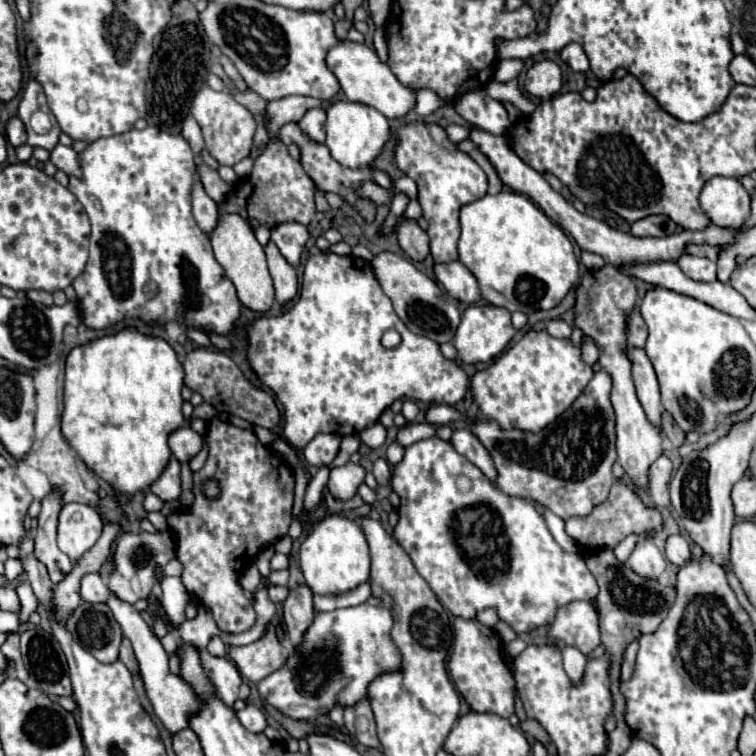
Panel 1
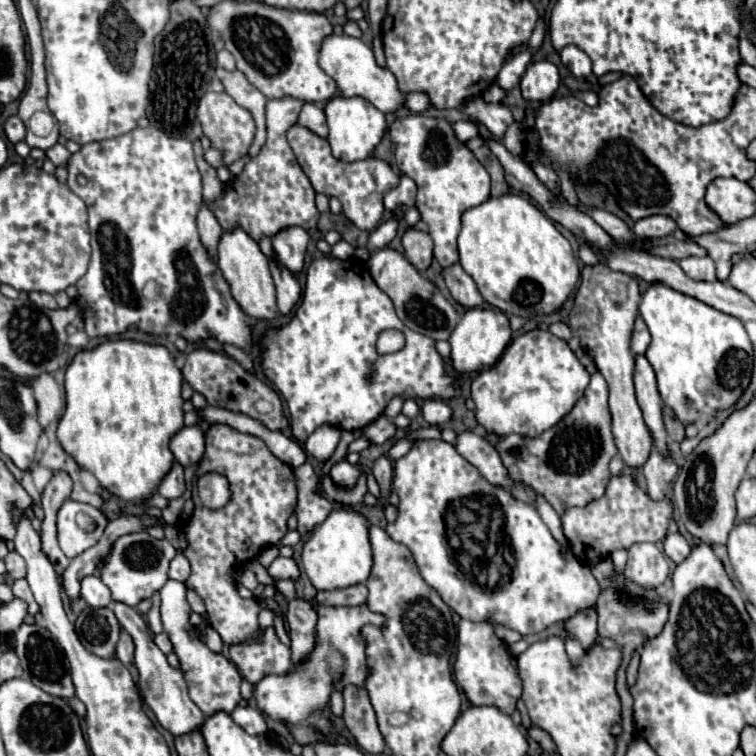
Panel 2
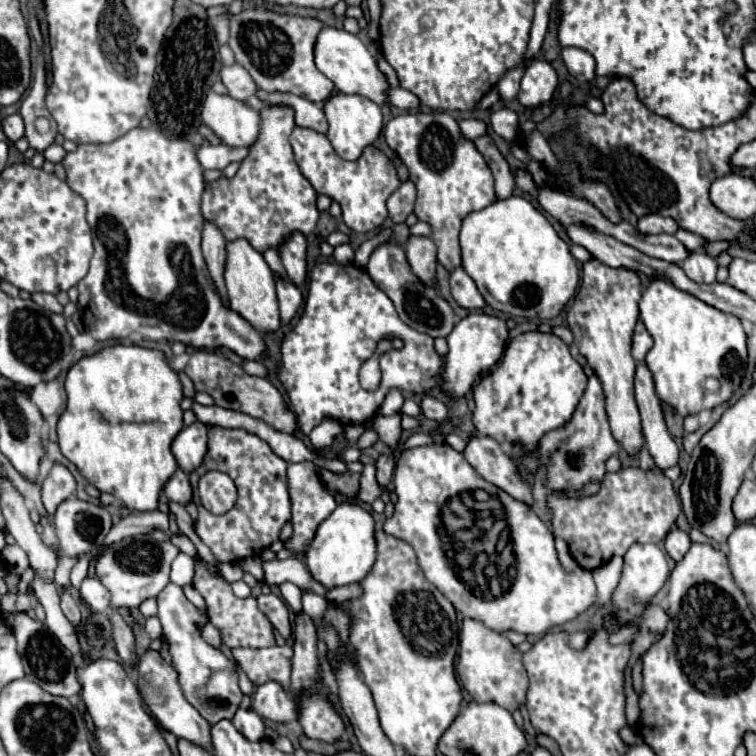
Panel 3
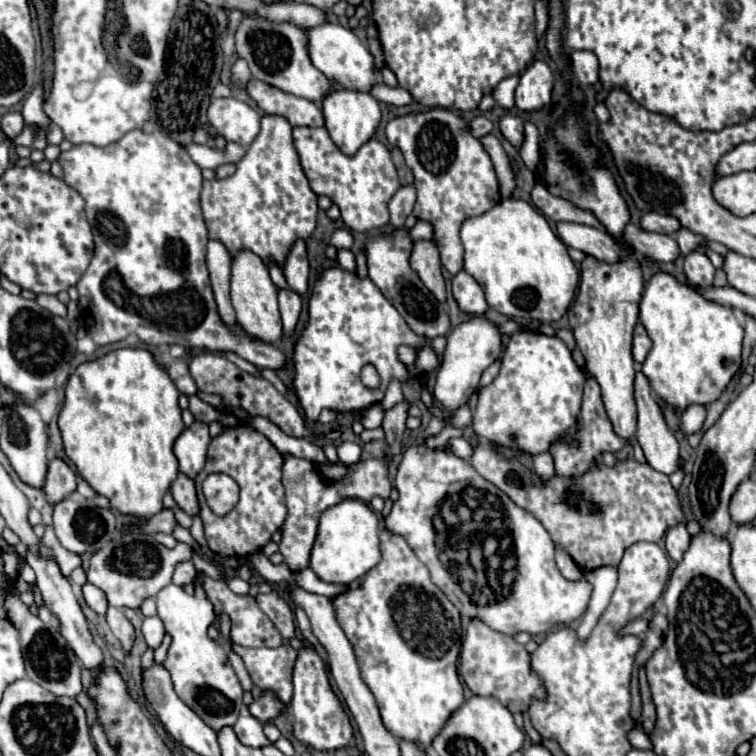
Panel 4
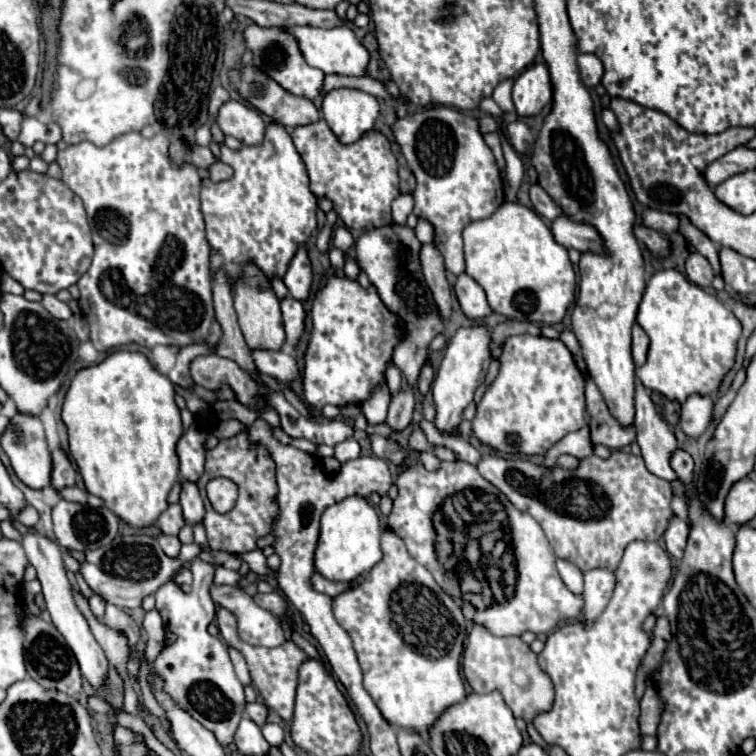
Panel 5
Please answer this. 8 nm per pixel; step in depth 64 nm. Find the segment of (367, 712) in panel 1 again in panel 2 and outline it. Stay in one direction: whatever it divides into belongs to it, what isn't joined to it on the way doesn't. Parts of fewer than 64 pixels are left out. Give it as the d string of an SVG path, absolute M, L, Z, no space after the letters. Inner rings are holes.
M344 686L344 722L358 746L370 754L382 754L386 750L386 742L378 730L376 714L370 704L368 692L364 686Z

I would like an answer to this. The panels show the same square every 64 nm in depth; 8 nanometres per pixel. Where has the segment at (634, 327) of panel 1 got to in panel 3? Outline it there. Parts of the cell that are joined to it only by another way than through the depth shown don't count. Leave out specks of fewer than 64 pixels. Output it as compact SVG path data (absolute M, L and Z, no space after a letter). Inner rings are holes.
M638 322L636 330L634 330L634 340L632 340L632 356L634 356L634 360L642 362L650 348L652 348L652 336L644 328L644 324Z

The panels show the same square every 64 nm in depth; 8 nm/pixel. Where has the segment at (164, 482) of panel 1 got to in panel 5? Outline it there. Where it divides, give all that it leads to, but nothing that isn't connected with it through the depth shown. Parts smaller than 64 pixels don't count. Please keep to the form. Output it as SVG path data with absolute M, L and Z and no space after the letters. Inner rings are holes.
M184 482L182 486L182 494L180 494L180 504L182 504L182 510L184 510L184 520L194 526L194 524L200 524L204 520L204 502L202 502L202 496L196 488L194 482Z

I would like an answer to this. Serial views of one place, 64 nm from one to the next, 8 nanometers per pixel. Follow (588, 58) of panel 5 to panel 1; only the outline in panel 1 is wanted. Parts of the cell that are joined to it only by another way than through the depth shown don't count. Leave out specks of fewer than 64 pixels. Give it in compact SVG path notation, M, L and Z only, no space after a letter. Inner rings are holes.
M568 44L562 48L560 52L562 60L574 70L574 72L586 72L590 68L590 62L588 62L588 56L584 52L584 48L580 44Z

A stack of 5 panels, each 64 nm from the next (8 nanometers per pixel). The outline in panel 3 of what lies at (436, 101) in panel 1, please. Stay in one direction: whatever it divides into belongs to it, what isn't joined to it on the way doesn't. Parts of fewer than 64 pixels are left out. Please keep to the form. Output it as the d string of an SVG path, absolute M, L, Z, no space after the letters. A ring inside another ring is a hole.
M388 88L386 92L388 96L388 102L396 108L402 108L402 110L408 110L408 108L418 108L420 106L420 100L416 94L404 90L404 88Z

